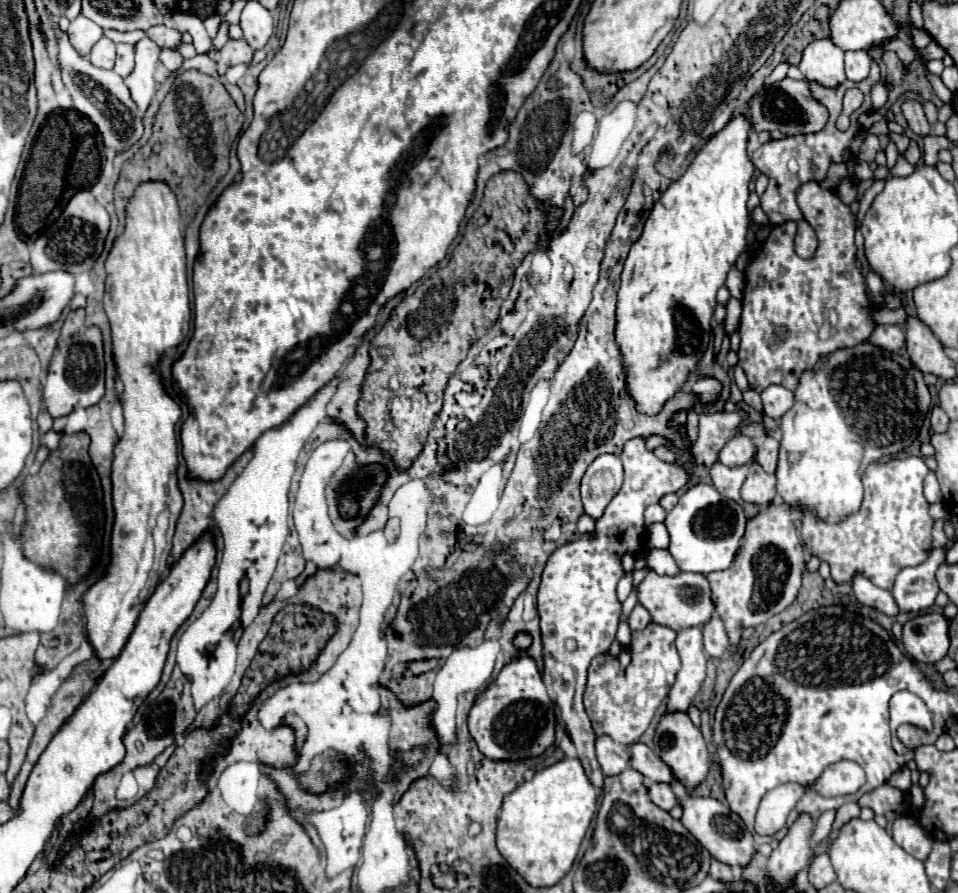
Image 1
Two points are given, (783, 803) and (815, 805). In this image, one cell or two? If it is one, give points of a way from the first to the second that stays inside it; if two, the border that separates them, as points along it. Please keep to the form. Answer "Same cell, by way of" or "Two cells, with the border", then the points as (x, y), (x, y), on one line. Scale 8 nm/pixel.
Two cells, with the border (791, 814), (791, 811), (796, 807), (798, 800), (800, 800), (800, 798), (805, 793), (808, 793), (810, 790)

